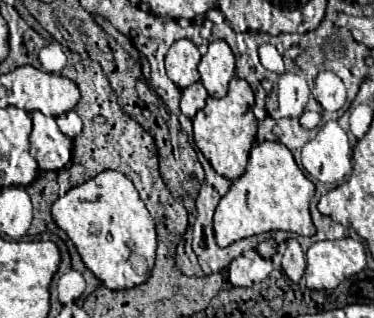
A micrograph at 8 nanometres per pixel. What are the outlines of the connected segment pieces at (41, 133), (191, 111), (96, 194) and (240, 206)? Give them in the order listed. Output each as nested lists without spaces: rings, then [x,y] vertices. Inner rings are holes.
[[[34,111],[32,119],[34,129],[30,133],[30,155],[38,161],[42,171],[62,169],[72,157],[72,139],[58,129],[54,117]]]
[[[198,81],[186,89],[182,89],[182,101],[180,101],[180,109],[186,117],[194,117],[196,111],[200,111],[204,107],[204,101],[206,101],[208,93],[204,89],[204,85]]]
[[[102,171],[94,179],[72,187],[66,195],[62,195],[54,205],[52,205],[52,219],[54,223],[66,231],[66,235],[72,239],[76,245],[84,265],[108,287],[108,289],[130,289],[140,283],[144,283],[150,277],[150,271],[154,267],[156,250],[158,245],[156,222],[146,205],[140,201],[136,187],[132,181],[122,175],[120,171]]]
[[[264,141],[250,151],[246,173],[236,179],[220,199],[214,213],[214,235],[218,247],[270,231],[290,231],[296,235],[316,235],[308,203],[314,197],[314,183],[296,165],[292,153],[278,141]]]

